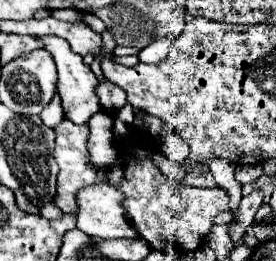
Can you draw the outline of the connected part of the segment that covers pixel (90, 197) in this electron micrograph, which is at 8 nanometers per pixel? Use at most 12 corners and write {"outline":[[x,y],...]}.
{"outline":[[110,183],[76,195],[78,229],[96,239],[140,239]]}

